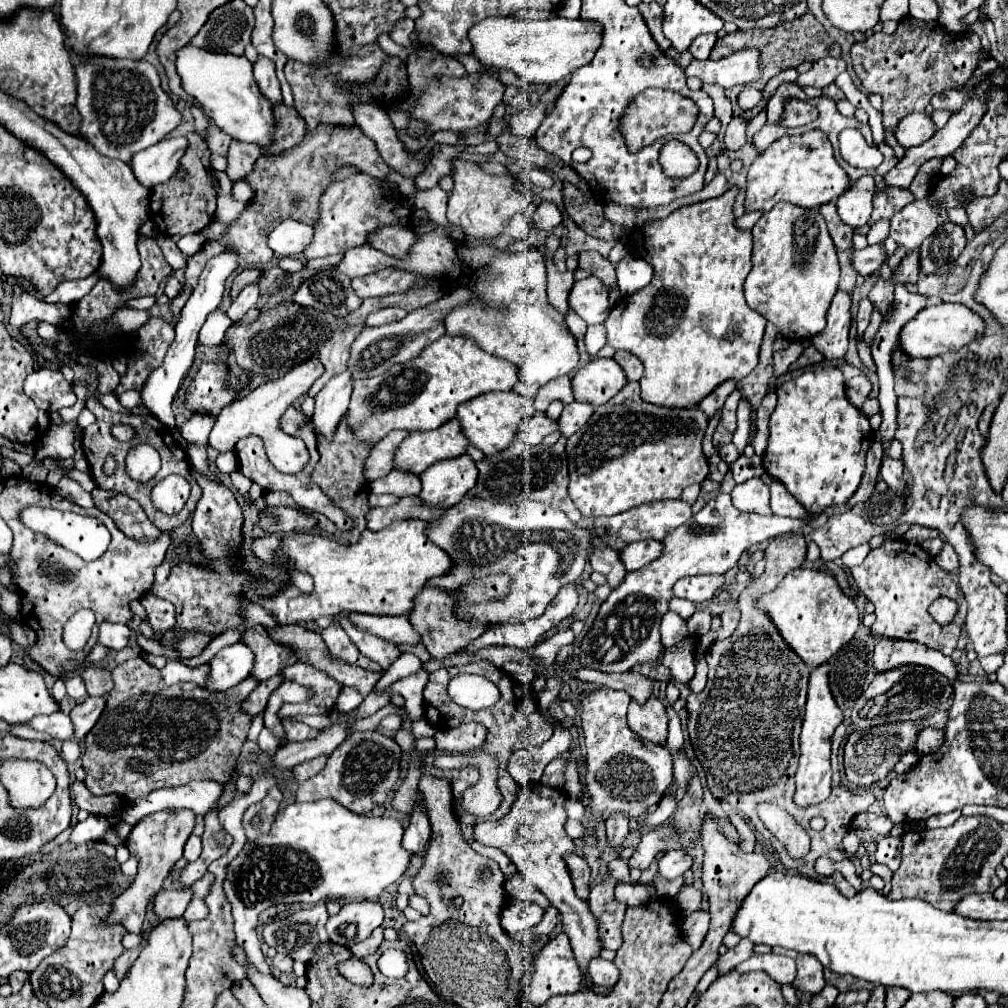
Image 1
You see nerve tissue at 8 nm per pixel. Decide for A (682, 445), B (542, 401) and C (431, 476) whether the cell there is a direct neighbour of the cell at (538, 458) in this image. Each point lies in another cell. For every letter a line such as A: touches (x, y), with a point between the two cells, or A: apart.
A: touches (568, 480)
B: apart
C: touches (476, 479)

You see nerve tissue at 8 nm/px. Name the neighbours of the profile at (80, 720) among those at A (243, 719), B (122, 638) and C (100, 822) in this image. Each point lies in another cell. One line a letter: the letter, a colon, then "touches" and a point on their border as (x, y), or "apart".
A: touches (96, 721)
B: apart
C: apart

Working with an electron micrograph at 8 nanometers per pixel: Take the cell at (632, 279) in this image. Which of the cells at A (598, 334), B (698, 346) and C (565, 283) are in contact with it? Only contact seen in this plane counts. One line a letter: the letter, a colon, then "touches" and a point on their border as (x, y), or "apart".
A: apart
B: touches (652, 272)
C: apart

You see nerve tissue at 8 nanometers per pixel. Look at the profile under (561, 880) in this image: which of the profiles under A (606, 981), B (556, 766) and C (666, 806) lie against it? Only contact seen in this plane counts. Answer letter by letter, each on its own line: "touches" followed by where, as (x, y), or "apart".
A: touches (588, 968)
B: touches (551, 787)
C: apart

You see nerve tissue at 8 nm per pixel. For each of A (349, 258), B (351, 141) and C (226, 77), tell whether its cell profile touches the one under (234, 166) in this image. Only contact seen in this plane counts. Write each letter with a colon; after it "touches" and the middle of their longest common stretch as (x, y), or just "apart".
A: apart
B: touches (254, 166)
C: touches (249, 141)

